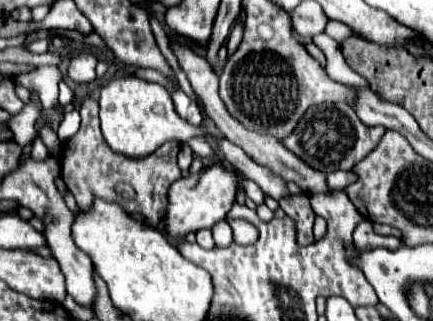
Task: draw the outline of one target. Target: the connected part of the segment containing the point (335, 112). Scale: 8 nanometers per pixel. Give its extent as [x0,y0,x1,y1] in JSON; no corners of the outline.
[282,102,384,174]

